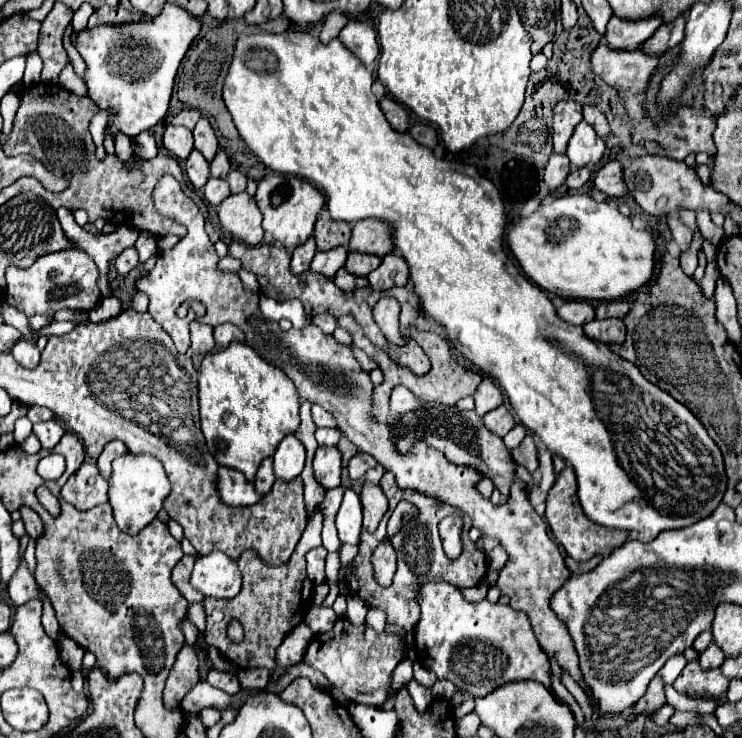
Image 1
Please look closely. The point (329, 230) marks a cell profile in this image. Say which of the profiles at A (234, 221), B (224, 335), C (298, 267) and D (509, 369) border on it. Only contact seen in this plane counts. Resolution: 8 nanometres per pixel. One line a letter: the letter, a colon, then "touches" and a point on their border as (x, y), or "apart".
A: apart
B: apart
C: touches (315, 242)
D: touches (338, 220)

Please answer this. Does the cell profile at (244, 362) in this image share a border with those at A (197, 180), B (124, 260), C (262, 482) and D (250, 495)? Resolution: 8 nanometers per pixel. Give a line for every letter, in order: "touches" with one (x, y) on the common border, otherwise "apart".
A: apart
B: apart
C: touches (259, 467)
D: touches (238, 470)

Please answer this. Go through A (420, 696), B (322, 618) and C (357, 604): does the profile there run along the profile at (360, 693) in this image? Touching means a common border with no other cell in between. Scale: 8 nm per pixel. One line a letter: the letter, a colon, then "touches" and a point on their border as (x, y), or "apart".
A: apart
B: touches (327, 631)
C: touches (352, 623)

